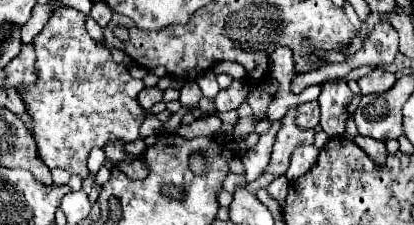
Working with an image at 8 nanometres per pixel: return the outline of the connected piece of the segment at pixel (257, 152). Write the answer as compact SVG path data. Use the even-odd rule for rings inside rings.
M275 120L271 122L271 128L269 132L265 132L259 142L245 152L243 156L243 166L245 166L245 178L251 182L251 180L257 180L263 172L265 172L265 166L269 164L269 154L271 154L271 146L275 142L275 134L279 130L281 122Z

